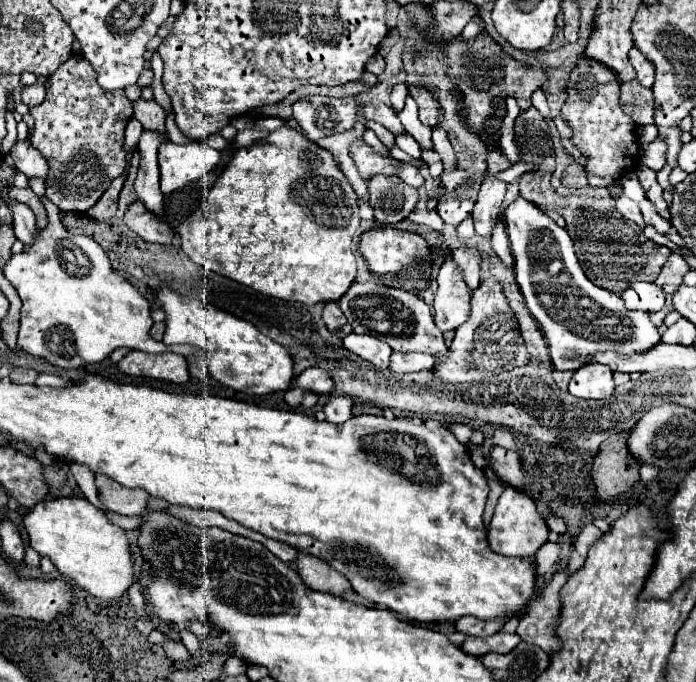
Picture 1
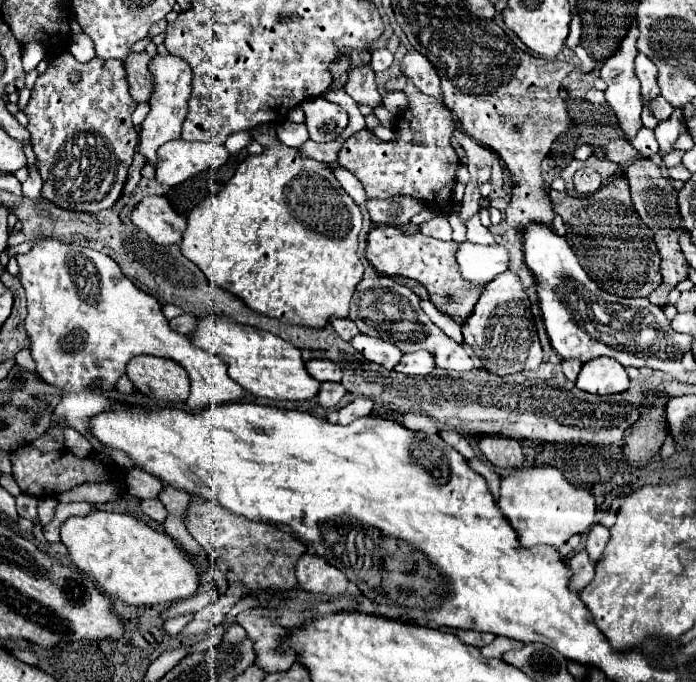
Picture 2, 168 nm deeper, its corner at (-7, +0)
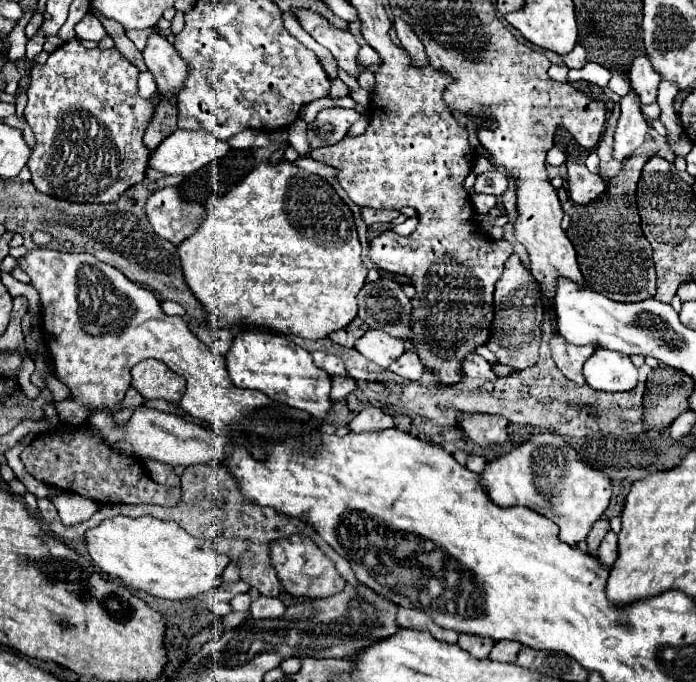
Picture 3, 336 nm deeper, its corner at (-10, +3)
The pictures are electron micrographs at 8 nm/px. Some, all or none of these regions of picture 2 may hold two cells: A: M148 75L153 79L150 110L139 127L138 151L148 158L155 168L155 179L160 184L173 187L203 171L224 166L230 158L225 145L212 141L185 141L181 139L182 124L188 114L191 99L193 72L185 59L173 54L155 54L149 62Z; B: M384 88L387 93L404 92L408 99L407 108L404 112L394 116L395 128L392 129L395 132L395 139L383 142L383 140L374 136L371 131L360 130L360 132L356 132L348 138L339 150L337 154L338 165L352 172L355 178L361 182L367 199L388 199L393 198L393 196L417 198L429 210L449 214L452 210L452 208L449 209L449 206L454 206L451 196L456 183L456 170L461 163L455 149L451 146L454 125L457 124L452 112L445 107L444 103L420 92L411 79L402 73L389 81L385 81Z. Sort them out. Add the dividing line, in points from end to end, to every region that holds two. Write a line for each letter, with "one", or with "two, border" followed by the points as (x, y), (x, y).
A: two, border (180, 139), (170, 139), (156, 151), (156, 163), (154, 166)
B: one

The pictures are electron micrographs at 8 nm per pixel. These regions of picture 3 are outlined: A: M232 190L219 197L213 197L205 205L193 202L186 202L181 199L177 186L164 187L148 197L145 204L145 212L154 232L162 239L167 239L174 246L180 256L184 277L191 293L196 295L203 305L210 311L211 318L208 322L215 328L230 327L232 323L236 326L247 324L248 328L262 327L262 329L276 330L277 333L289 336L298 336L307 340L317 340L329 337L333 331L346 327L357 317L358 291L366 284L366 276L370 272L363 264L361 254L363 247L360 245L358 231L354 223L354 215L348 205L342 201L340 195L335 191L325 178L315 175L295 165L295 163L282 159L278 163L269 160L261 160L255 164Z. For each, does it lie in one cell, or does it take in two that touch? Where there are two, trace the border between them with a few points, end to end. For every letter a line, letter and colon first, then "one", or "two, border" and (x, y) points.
A: two, border (204, 205), (205, 214), (200, 224), (192, 234), (187, 236), (177, 246)

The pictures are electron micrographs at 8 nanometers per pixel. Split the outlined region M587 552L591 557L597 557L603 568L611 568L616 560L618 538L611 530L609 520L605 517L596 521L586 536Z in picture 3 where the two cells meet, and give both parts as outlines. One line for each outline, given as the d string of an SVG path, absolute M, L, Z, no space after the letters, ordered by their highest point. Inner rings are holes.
M605 517L600 518L599 521L594 523L585 540L588 555L597 557L598 546L600 546L600 542L604 539L604 536L606 536L608 530L611 530L611 527L609 525L609 520L605 519Z
M608 530L606 536L600 542L598 546L597 559L603 568L611 568L612 564L616 560L617 556L618 538L617 534L613 530Z

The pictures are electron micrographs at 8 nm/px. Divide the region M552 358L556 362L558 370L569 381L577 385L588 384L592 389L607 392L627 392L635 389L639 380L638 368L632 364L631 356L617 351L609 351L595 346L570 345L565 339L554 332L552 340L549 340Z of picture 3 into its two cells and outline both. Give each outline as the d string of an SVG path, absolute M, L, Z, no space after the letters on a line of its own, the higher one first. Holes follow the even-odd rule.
M557 331L554 332L552 340L549 340L549 344L552 358L556 362L558 370L573 383L586 384L583 365L595 352L596 347L570 345Z
M596 348L584 363L583 376L589 387L607 392L631 391L639 380L631 356L602 348Z

